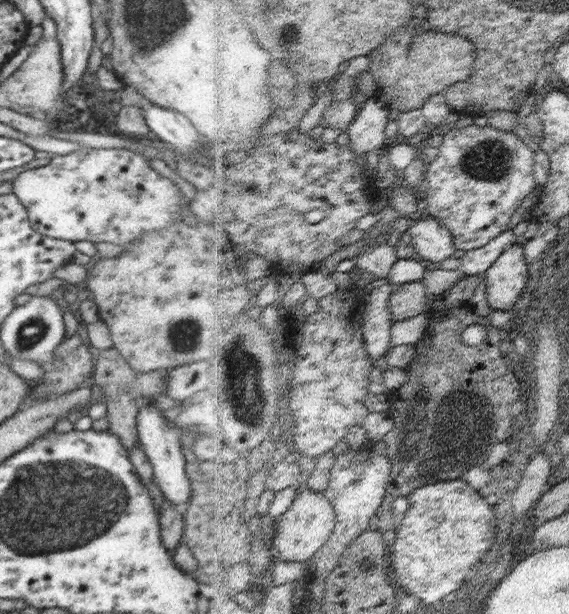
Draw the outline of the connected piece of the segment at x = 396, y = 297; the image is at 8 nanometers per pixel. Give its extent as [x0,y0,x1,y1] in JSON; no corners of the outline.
[391,280,430,322]

